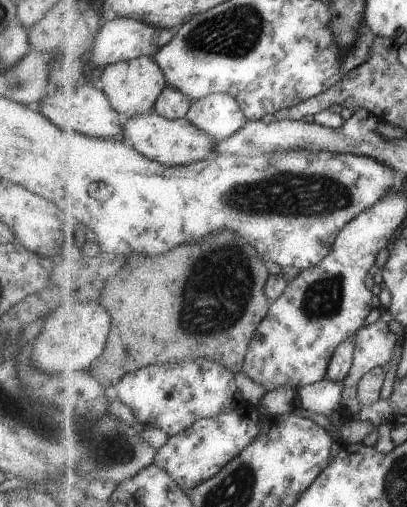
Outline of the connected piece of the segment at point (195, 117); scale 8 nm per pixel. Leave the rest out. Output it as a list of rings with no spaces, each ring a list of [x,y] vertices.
[[[213,94],[195,100],[186,119],[216,142],[231,138],[247,122],[240,103],[229,94]]]

